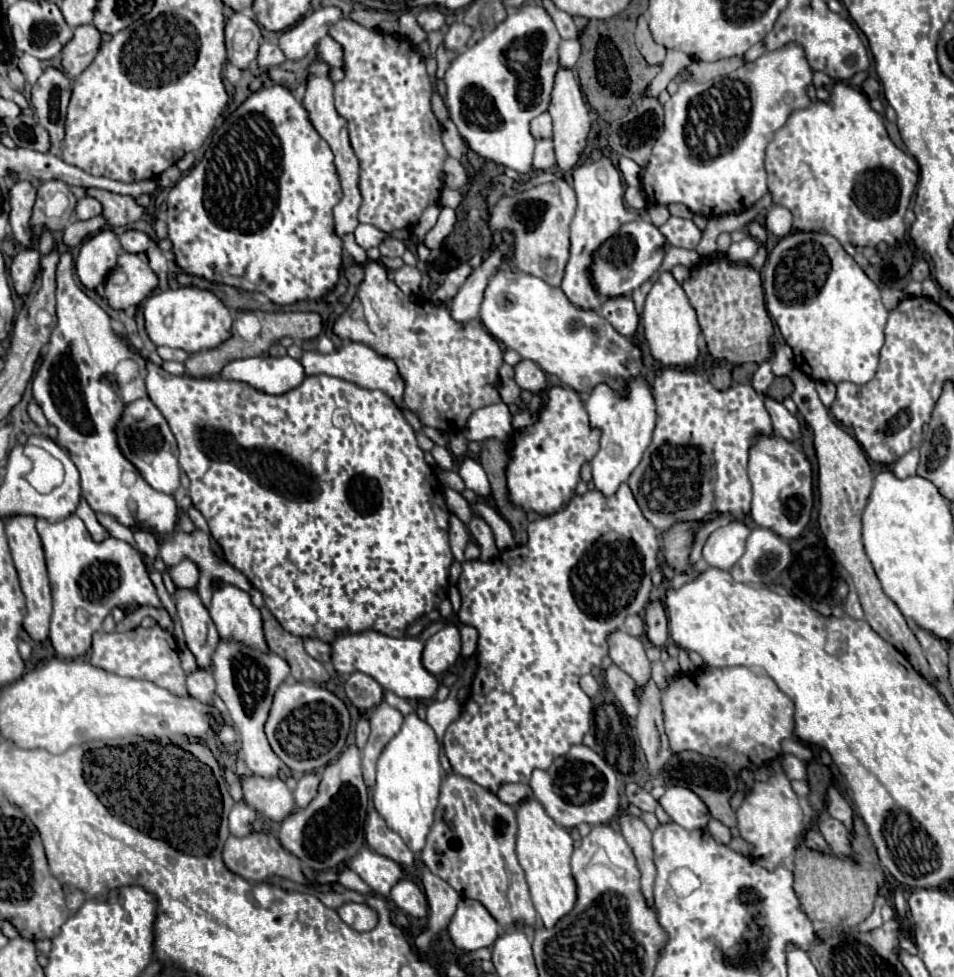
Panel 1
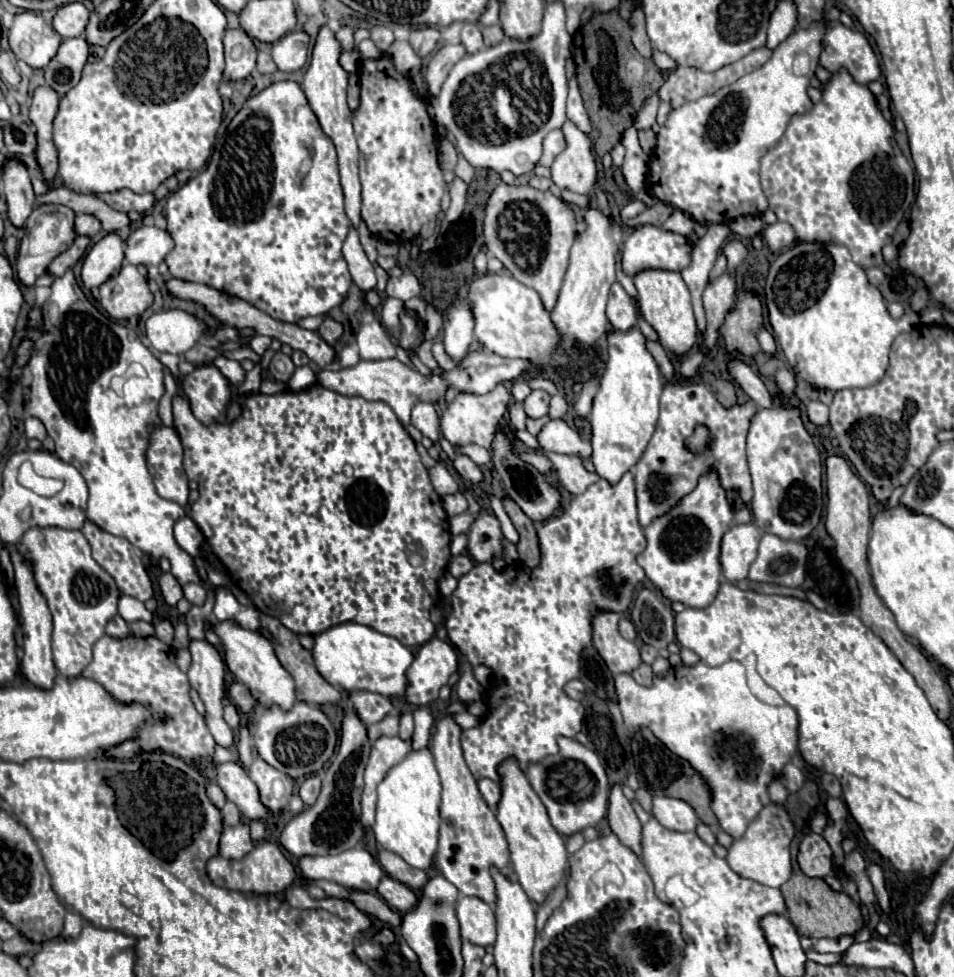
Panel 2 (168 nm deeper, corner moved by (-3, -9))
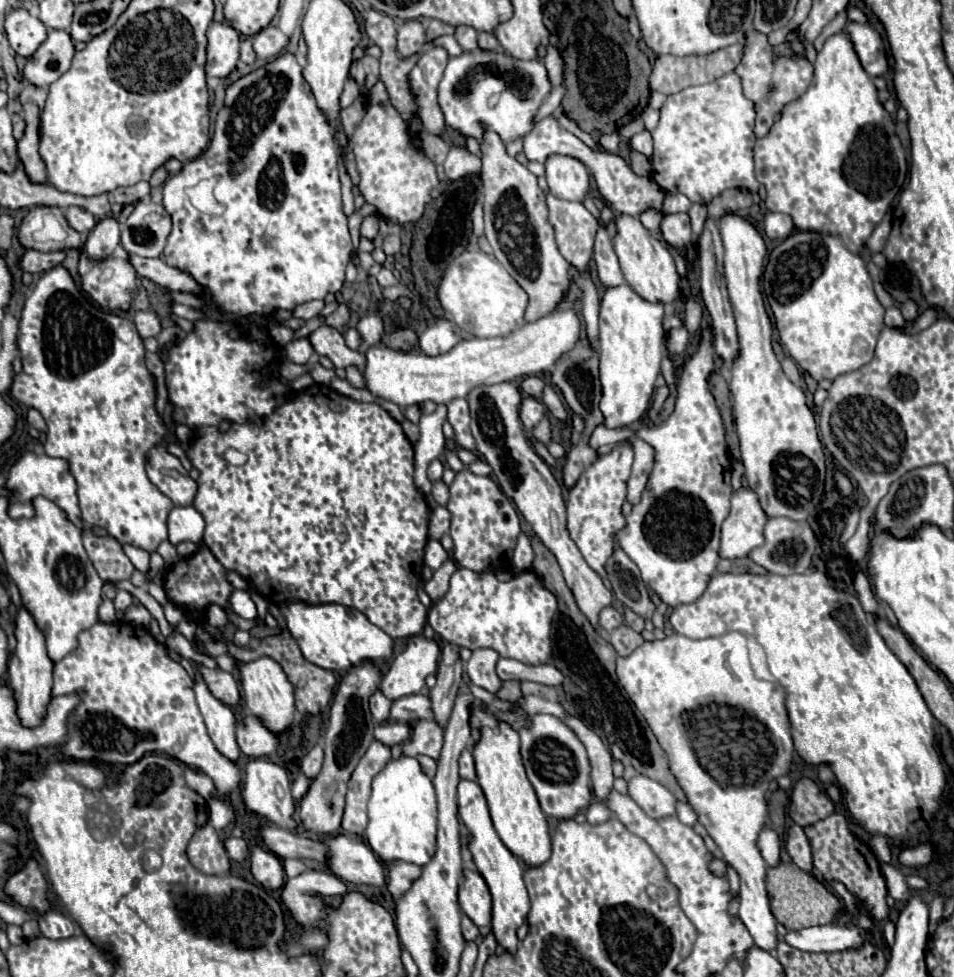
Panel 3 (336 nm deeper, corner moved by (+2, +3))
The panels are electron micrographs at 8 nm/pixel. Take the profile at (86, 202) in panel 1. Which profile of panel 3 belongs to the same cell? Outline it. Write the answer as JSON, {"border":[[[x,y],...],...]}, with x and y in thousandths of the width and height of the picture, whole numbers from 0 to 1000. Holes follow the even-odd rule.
{"border":[[[74,211],[68,215],[68,223],[72,227],[72,231],[81,237],[93,237],[97,231],[100,231],[100,223],[95,217],[91,217],[89,213],[83,213],[83,211]]]}

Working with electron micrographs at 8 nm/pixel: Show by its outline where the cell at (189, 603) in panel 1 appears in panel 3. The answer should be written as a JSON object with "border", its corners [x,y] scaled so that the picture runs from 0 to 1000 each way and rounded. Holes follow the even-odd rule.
{"border":[[[204,686],[202,698],[204,698],[202,706],[204,706],[204,712],[206,712],[206,723],[209,723],[209,727],[215,735],[215,743],[217,743],[217,749],[219,749],[223,762],[227,764],[227,768],[232,772],[236,772],[238,776],[248,780],[251,764],[248,764],[248,757],[246,757],[246,733],[244,733],[242,725],[232,721],[221,710],[211,688]]]}

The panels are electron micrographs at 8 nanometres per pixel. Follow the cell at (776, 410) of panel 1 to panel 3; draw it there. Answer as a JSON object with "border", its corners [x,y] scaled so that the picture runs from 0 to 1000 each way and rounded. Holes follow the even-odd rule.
{"border":[[[741,223],[737,240],[733,244],[733,272],[735,272],[735,303],[737,309],[747,325],[747,340],[749,340],[749,362],[758,371],[768,371],[775,364],[775,346],[768,325],[768,315],[762,301],[762,291],[758,282],[758,248],[754,242],[754,233],[747,223]]]}

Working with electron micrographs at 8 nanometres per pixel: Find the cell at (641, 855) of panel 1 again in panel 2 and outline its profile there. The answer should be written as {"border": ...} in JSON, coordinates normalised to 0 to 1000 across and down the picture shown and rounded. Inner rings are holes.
{"border":[[[644,802],[637,817],[637,845],[650,858],[654,866],[660,866],[667,874],[671,874],[671,839],[665,833],[658,817],[652,813],[652,805]]]}

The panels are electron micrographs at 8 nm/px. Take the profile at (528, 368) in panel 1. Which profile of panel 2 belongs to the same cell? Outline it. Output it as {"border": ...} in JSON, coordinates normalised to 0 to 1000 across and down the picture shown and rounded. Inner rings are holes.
{"border":[[[560,399],[558,405],[553,405],[553,409],[549,409],[549,422],[553,428],[568,428],[574,424],[574,414],[577,414],[577,405],[568,399]]]}

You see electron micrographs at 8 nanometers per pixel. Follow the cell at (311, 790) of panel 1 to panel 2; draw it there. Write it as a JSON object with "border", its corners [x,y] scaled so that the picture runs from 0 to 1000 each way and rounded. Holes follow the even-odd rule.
{"border":[[[327,792],[319,798],[319,802],[312,807],[312,813],[314,817],[319,819],[319,823],[327,825],[331,821],[331,815],[335,813],[335,794],[333,792]]]}

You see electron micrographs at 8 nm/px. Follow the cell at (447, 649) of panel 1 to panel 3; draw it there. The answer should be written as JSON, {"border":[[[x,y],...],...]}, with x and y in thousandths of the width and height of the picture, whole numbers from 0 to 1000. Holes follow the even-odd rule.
{"border":[[[441,649],[429,653],[427,663],[410,678],[408,688],[401,692],[401,696],[399,696],[399,708],[408,716],[416,716],[416,714],[427,712],[427,710],[439,710],[448,702],[445,700],[445,694],[450,690],[456,690],[458,688],[460,673],[462,673],[462,663],[460,663],[460,659],[456,655],[448,655]]]}

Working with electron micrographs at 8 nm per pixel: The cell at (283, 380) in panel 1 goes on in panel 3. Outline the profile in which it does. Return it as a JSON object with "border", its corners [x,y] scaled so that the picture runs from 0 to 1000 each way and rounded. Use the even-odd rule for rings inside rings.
{"border":[[[318,346],[318,348],[307,348],[303,350],[299,356],[301,356],[301,366],[309,373],[322,373],[324,366],[328,366],[328,358],[324,360],[324,348]]]}

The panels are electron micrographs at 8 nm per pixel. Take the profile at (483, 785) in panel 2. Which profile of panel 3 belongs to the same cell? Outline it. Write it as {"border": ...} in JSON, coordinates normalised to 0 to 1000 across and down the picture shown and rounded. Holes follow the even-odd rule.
{"border":[[[487,768],[481,776],[481,794],[485,798],[500,798],[500,790],[498,790],[498,778],[494,768]]]}

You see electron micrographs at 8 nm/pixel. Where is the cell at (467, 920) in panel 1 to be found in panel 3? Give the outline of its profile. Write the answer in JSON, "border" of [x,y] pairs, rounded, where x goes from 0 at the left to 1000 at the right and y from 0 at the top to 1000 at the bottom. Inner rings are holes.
{"border":[[[487,888],[481,905],[481,929],[502,950],[515,946],[515,915],[502,893]]]}

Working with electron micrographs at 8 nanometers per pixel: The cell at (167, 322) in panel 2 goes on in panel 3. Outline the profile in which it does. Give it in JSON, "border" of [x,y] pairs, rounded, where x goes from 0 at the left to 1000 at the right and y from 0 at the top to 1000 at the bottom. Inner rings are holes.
{"border":[[[146,317],[142,321],[142,334],[148,346],[158,346],[165,344],[171,336],[169,336],[169,328],[160,317]]]}

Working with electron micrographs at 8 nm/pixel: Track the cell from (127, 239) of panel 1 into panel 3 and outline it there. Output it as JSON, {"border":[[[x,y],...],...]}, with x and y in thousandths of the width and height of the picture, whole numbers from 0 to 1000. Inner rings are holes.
{"border":[[[144,207],[127,233],[127,250],[135,260],[162,264],[171,258],[179,237],[179,221],[169,209]]]}

